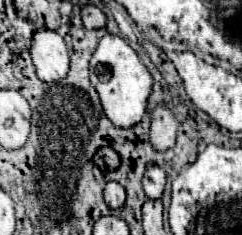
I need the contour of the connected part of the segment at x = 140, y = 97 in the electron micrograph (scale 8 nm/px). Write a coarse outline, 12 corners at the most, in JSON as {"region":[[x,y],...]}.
{"region":[[102,36],[90,80],[106,116],[142,120],[152,76],[126,40]]}

